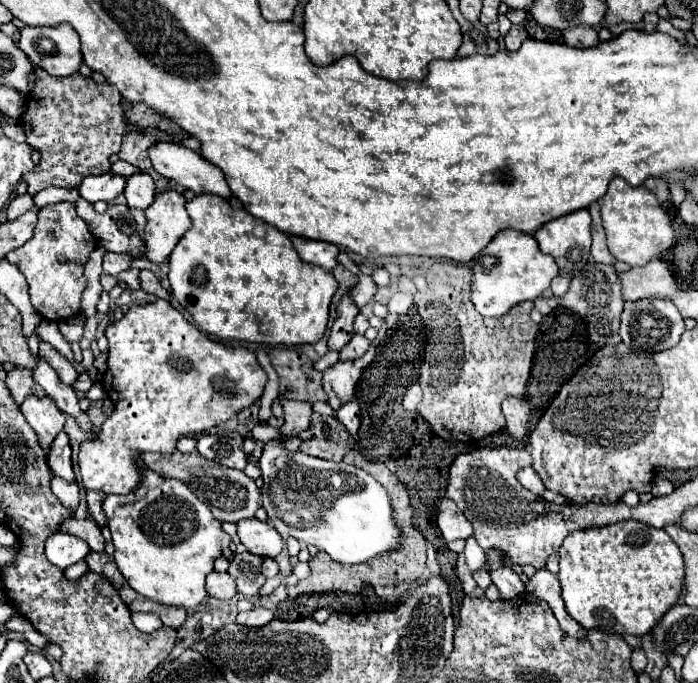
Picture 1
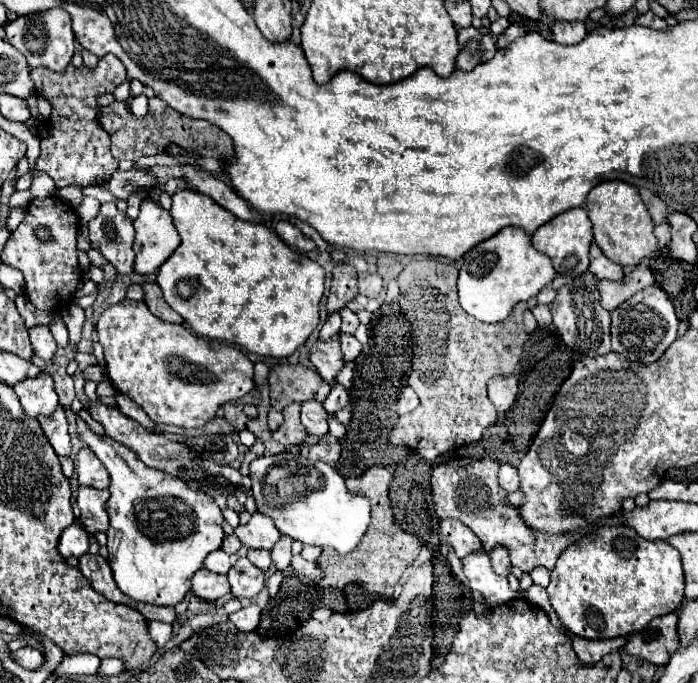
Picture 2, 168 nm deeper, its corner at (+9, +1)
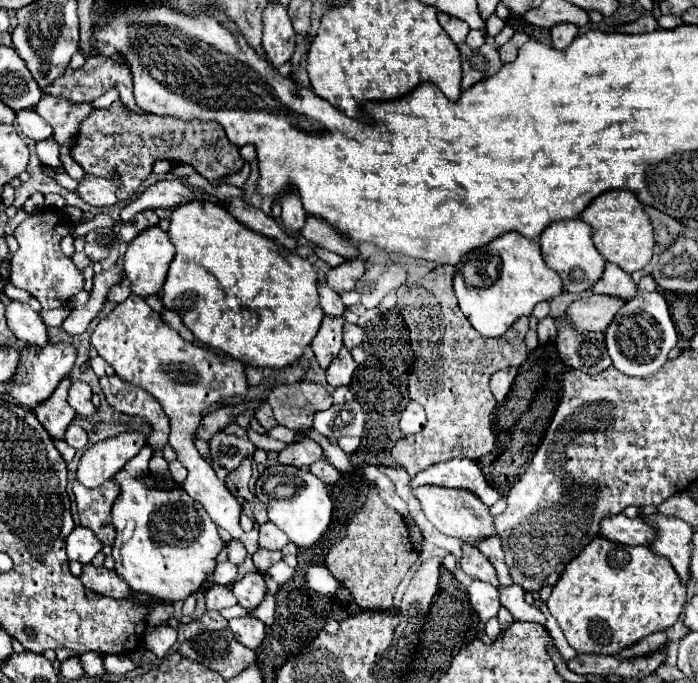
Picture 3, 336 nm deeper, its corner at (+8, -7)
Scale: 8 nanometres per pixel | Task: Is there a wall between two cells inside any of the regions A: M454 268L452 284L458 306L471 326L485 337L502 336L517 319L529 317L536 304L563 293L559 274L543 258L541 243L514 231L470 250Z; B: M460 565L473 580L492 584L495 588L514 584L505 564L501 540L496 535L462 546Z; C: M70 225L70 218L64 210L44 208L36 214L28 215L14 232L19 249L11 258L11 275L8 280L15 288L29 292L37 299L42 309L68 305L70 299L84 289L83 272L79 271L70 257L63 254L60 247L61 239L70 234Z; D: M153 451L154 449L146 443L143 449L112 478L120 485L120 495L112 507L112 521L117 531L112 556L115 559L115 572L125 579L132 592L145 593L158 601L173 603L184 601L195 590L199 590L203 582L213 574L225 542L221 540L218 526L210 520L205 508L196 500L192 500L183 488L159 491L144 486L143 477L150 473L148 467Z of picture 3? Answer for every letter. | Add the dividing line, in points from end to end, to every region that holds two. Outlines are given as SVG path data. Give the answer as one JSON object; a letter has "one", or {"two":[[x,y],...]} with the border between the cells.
{"A":"one","B":{"two":[[474,544],[474,547],[493,566],[500,586]]},"C":"one","D":"one"}

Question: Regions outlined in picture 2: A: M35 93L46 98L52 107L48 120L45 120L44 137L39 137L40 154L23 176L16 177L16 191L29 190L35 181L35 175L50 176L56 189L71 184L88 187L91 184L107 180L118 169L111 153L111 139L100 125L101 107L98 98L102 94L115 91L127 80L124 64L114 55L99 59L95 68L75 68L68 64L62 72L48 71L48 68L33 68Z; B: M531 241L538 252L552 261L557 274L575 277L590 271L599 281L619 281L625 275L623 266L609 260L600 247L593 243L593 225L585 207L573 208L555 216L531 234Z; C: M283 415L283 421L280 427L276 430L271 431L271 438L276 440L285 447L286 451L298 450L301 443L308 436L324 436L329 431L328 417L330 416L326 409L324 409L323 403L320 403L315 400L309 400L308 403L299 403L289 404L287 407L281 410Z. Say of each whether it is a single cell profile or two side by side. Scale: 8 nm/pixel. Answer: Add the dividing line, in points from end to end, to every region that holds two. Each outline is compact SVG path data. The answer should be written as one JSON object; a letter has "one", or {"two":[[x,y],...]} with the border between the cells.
{"A":"one","B":{"two":[[593,243],[588,248],[589,270]]},"C":{"two":[[301,405],[300,422],[308,435]]}}

